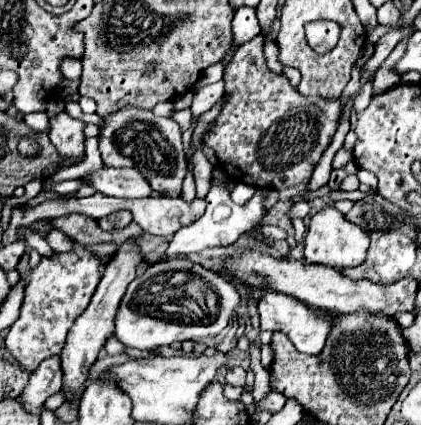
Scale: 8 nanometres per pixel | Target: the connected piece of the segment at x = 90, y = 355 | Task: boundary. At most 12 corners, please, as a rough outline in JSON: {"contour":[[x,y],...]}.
{"contour":[[119,246],[61,352],[67,400],[113,336],[115,316],[143,254]]}

